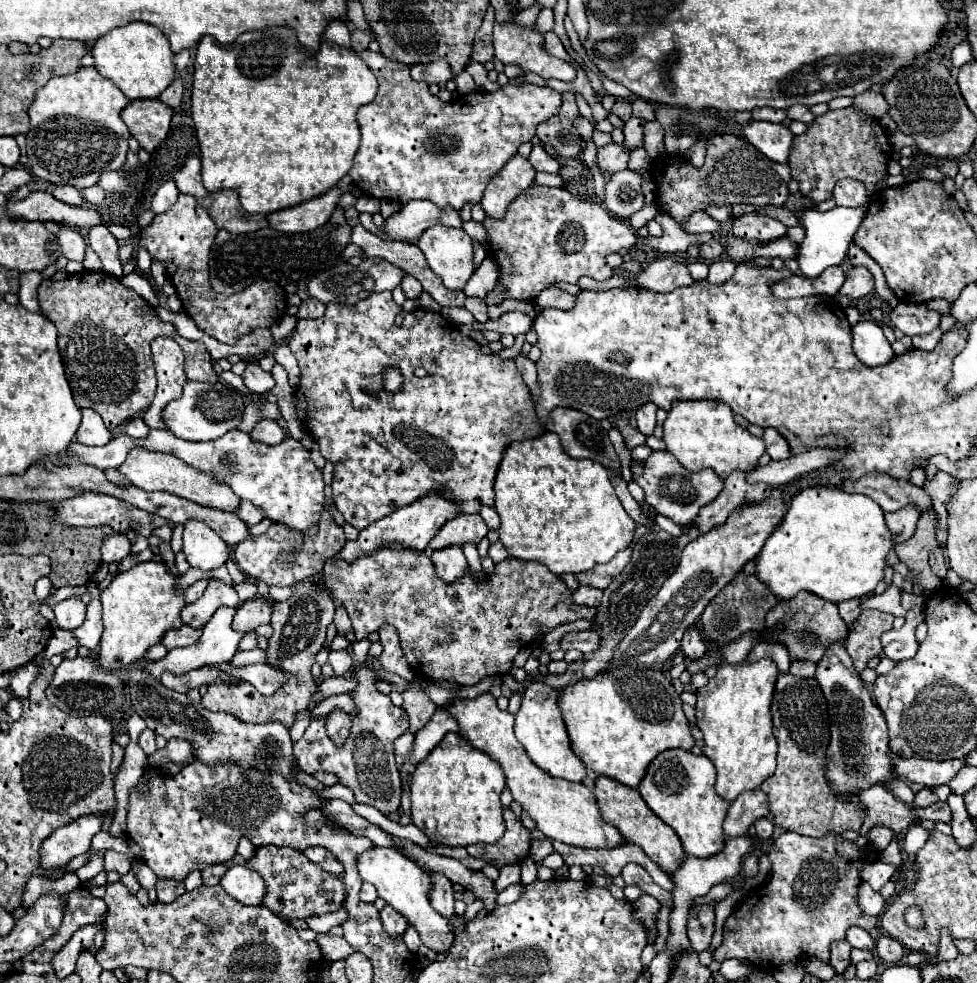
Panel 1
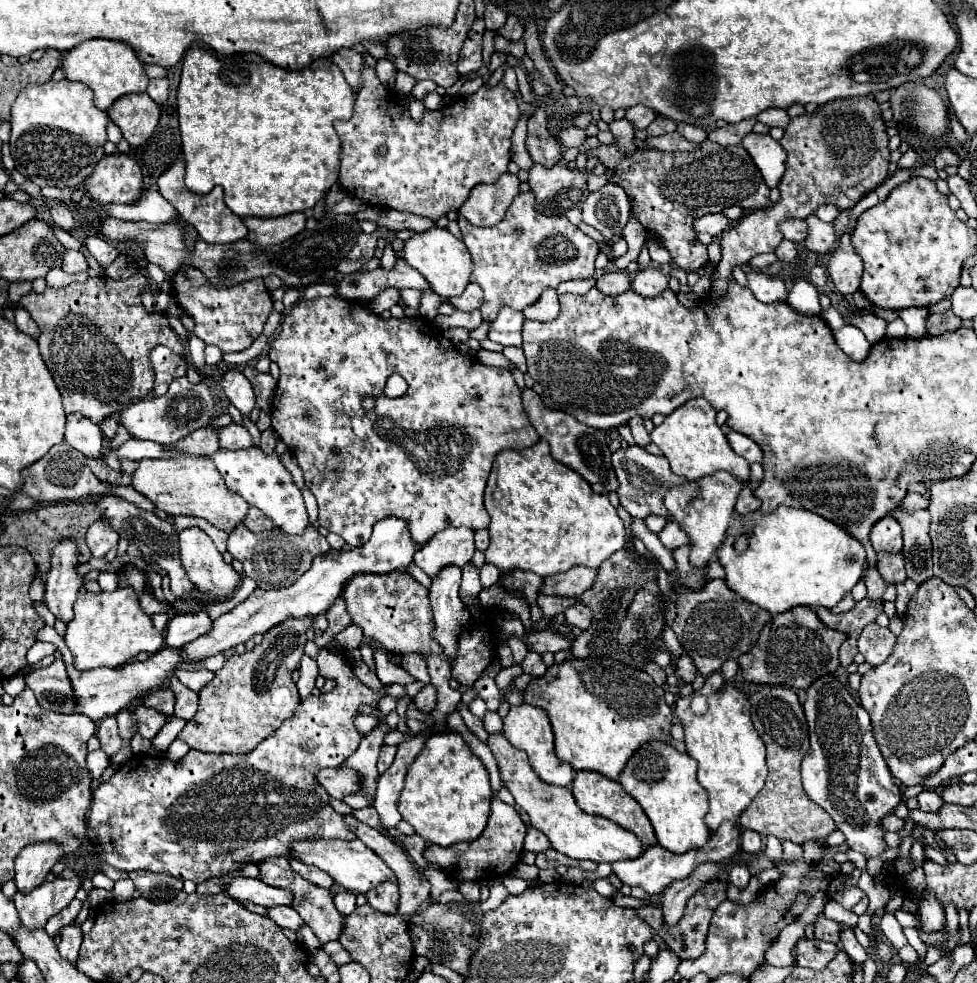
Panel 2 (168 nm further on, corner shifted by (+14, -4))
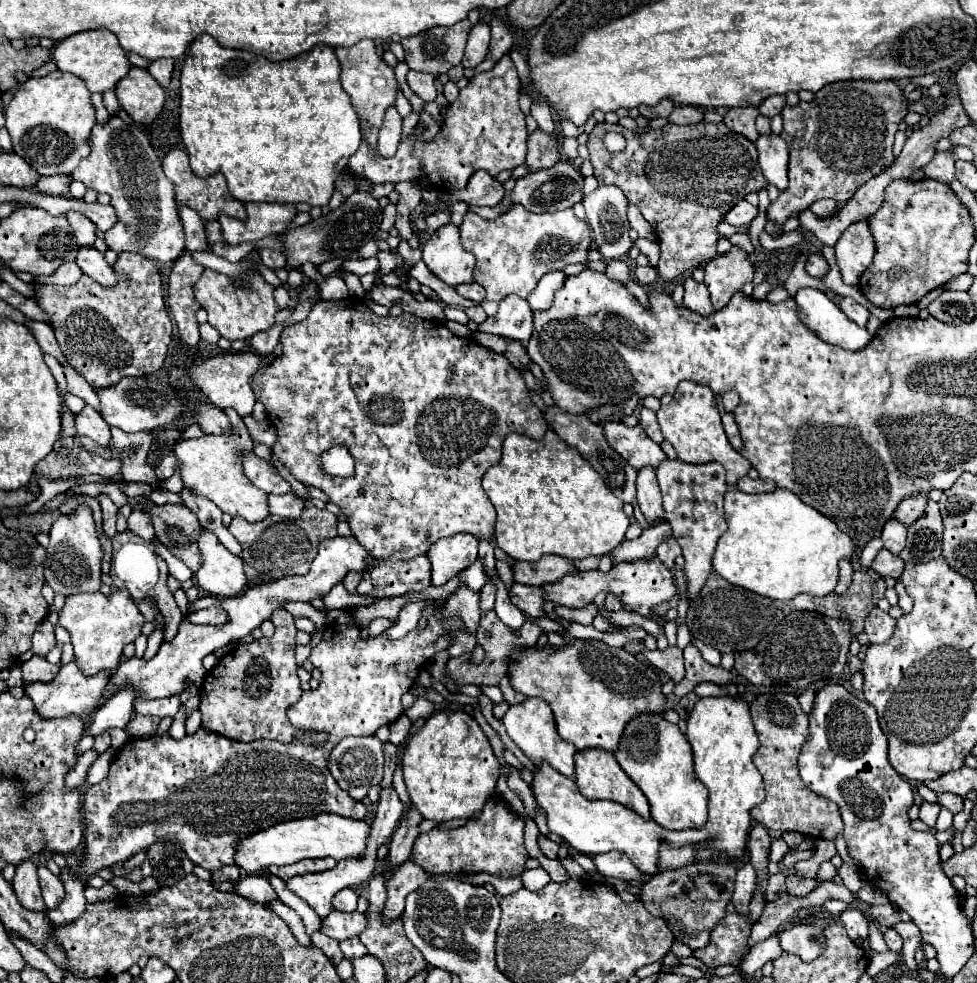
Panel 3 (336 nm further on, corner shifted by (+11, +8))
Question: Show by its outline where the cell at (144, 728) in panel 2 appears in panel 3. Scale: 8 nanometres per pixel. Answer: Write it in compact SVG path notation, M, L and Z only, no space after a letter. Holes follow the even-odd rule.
M134 716L132 722L128 724L128 736L130 738L154 736L158 724L160 724L160 718L156 718L156 716Z

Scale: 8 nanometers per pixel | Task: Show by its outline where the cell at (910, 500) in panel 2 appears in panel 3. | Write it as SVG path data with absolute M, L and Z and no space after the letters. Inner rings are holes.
M918 494L918 496L912 496L912 498L904 498L900 502L900 506L896 508L896 518L900 522L904 522L906 526L910 526L914 520L918 520L926 508L926 502L928 502L928 496L926 494Z

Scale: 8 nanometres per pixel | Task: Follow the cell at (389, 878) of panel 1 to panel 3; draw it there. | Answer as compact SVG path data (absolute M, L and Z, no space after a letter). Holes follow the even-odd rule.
M318 814L316 818L282 822L244 838L236 846L236 864L248 874L254 874L270 866L286 866L304 858L362 858L366 854L368 828L370 826L364 820L342 818L338 814Z

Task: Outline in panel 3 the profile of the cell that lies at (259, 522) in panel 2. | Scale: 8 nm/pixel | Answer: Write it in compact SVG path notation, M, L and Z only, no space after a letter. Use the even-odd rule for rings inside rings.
M284 494L284 496L268 496L268 508L270 508L270 514L276 514L276 516L284 516L284 518L298 518L302 508L304 508L304 502L300 498L294 498L292 494Z

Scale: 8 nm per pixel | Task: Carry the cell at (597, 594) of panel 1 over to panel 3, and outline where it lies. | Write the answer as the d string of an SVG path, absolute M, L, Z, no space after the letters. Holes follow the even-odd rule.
M514 582L510 588L510 600L514 606L518 606L524 614L532 616L532 618L540 618L544 616L544 592L542 586L526 586L526 584L518 584Z

